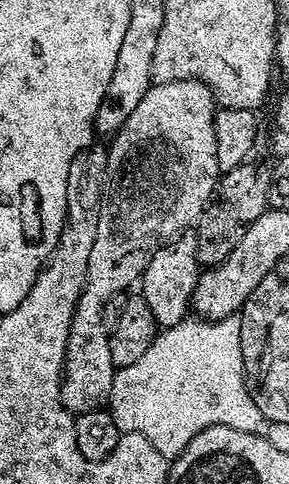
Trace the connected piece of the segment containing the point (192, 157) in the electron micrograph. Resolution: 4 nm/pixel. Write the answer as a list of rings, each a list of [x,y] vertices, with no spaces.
[[[200,78],[159,82],[150,85],[143,100],[139,100],[139,105],[135,107],[135,112],[131,112],[117,133],[112,135],[110,142],[113,143],[108,143],[105,196],[99,208],[99,229],[95,232],[95,244],[91,244],[85,286],[77,301],[67,336],[65,373],[61,383],[61,400],[74,416],[102,409],[111,396],[115,367],[111,360],[109,331],[103,328],[104,305],[116,293],[128,291],[129,285],[132,282],[134,285],[140,279],[158,248],[188,231],[201,217],[206,205],[214,201],[223,173],[219,168],[215,144],[213,120],[217,117],[217,111],[211,88]]]

